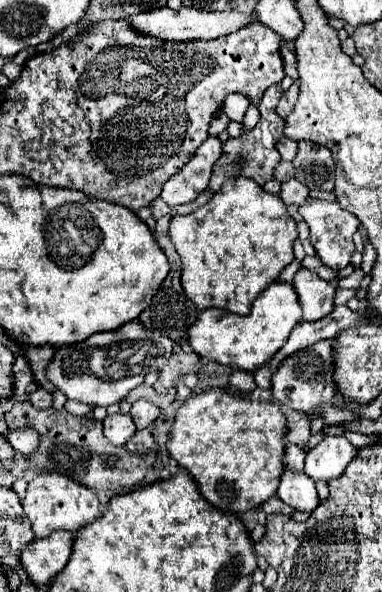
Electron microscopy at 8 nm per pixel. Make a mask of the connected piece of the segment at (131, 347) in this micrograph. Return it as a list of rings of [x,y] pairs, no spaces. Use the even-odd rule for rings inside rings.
[[[132,320],[114,332],[94,334],[82,344],[56,348],[54,360],[48,364],[48,378],[70,400],[92,406],[112,406],[124,400],[130,390],[140,386],[148,372],[160,370],[172,356],[172,348],[174,340],[158,332],[146,332],[140,320]],[[98,360],[102,360],[102,372],[92,370],[92,362]]]

